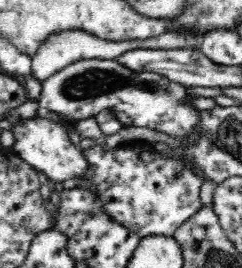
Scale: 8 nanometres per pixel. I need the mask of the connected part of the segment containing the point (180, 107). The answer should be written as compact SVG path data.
M80 59L64 69L60 69L45 79L39 97L41 113L46 113L56 120L74 121L84 118L94 118L104 110L112 110L121 128L148 128L166 134L176 139L188 137L194 133L193 129L200 123L202 109L196 109L193 101L198 97L188 93L188 87L180 85L164 75L152 71L132 71L127 65L122 65L117 59Z

